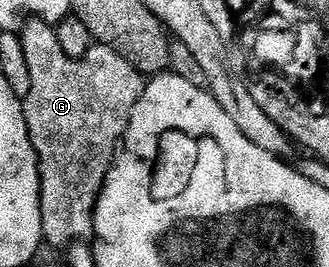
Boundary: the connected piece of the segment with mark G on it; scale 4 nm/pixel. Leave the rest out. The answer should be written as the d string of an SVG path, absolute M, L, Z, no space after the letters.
M28 19L21 29L21 35L23 45L25 46L25 58L29 62L29 94L23 100L23 117L27 123L29 138L33 142L33 150L37 154L37 162L39 163L39 193L41 194L43 239L48 245L52 244L55 248L66 250L73 244L90 241L96 235L99 195L101 194L101 190L107 186L107 175L113 170L115 154L122 145L123 135L131 125L133 110L139 106L139 99L143 91L145 91L145 77L132 64L125 62L125 58L121 58L121 54L109 50L104 44L95 44L79 60L67 57L61 50L55 28L44 22L44 20Z

